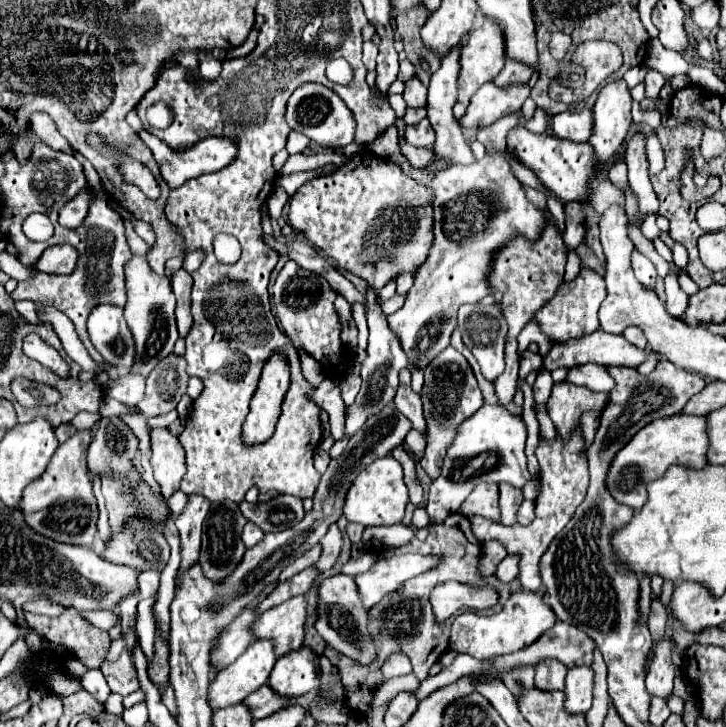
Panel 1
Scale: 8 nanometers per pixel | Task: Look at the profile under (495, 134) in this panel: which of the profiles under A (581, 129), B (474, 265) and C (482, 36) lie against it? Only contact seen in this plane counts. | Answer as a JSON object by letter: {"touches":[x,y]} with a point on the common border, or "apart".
{"A":"apart","B":{"touches":[496,149]},"C":"apart"}

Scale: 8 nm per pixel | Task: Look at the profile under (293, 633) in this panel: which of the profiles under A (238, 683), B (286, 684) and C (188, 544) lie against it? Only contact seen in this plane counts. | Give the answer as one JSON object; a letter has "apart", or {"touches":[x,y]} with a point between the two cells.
{"A":{"touches":[269,642]},"B":{"touches":[289,653]},"C":"apart"}

